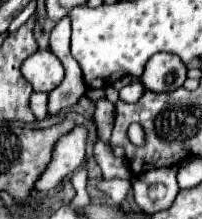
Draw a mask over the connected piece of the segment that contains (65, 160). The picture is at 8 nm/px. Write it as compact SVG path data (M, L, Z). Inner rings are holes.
M75 125L73 131L69 131L55 143L51 163L45 169L43 177L35 183L35 187L39 191L51 191L53 187L57 187L65 177L69 177L75 169L81 167L85 147L87 147L87 127Z

